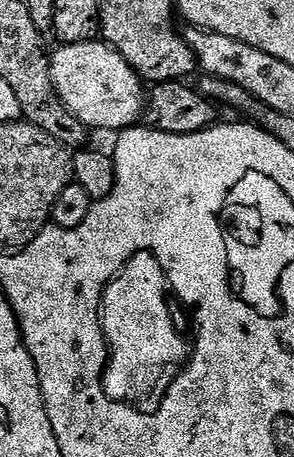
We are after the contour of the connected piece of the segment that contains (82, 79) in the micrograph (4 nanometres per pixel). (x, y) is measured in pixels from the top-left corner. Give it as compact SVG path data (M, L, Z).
M97 39L86 43L60 45L51 54L52 87L60 101L85 128L123 131L133 128L146 107L146 85L140 76L122 59L118 50L107 41Z

